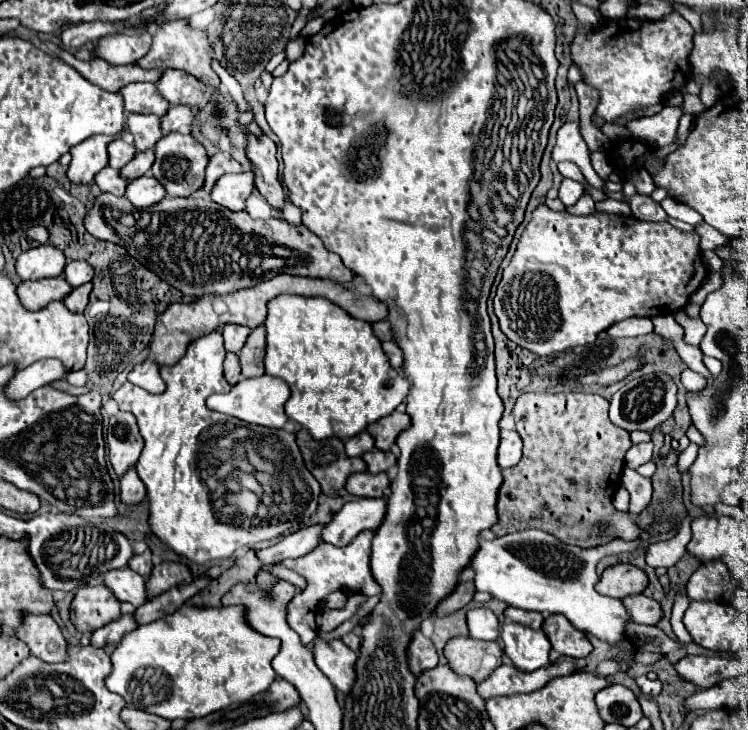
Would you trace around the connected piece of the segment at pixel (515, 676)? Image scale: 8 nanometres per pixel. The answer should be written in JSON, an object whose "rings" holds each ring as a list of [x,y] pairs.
{"rings":[[[558,661],[550,663],[542,669],[536,669],[534,673],[524,673],[518,667],[500,665],[484,683],[478,683],[478,693],[484,699],[498,697],[498,695],[514,695],[514,693],[530,693],[536,689],[542,689],[548,681],[554,677],[564,677],[576,673],[578,667],[570,661]]]}

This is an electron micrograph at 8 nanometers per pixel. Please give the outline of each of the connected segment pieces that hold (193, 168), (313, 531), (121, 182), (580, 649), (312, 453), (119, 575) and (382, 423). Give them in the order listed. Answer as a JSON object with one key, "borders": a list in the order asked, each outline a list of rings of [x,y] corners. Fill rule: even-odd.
{"borders":[[[[170,133],[156,143],[154,151],[156,151],[156,163],[152,165],[152,175],[164,185],[168,197],[190,197],[192,193],[202,189],[204,171],[208,165],[208,153],[204,145],[198,143],[192,135]]],[[[312,525],[312,527],[304,527],[296,533],[290,533],[284,539],[280,539],[278,543],[274,543],[266,549],[260,549],[256,553],[256,557],[262,565],[274,565],[274,563],[282,563],[286,559],[304,557],[320,543],[322,527],[324,525]]],[[[104,167],[104,169],[96,175],[94,181],[96,181],[96,185],[100,187],[100,191],[108,191],[108,193],[114,193],[114,195],[118,195],[118,197],[124,195],[126,185],[130,183],[128,179],[124,179],[124,177],[120,175],[118,169],[112,169],[112,167]]],[[[548,615],[544,619],[542,629],[546,631],[552,649],[556,649],[562,655],[580,659],[586,657],[592,651],[592,643],[588,641],[588,637],[576,629],[572,629],[570,621],[564,615]],[[552,625],[556,625],[556,633],[552,631]]],[[[300,429],[296,441],[306,467],[320,481],[324,493],[332,493],[332,487],[344,487],[352,473],[366,471],[366,463],[360,457],[348,457],[344,453],[344,443],[338,437],[316,441],[306,429]]],[[[130,567],[106,573],[104,585],[116,595],[118,601],[128,601],[134,607],[146,603],[146,579],[132,571]]],[[[394,411],[388,417],[384,417],[384,419],[376,421],[376,423],[372,423],[372,425],[368,425],[368,433],[372,433],[372,437],[376,441],[376,449],[388,451],[394,445],[398,433],[404,431],[404,429],[408,429],[408,423],[410,423],[410,417],[406,413]]]]}

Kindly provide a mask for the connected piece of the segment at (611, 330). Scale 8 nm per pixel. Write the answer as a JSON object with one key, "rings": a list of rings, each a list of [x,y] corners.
{"rings":[[[630,317],[630,319],[618,321],[606,329],[606,333],[610,337],[640,337],[640,335],[648,335],[652,331],[654,331],[654,325],[648,317]]]}

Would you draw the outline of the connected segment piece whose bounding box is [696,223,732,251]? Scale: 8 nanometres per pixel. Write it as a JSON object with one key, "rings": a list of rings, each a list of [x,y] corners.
{"rings":[[[698,223],[696,231],[700,233],[700,247],[702,247],[702,251],[706,251],[706,249],[714,251],[714,249],[724,247],[724,245],[728,245],[732,241],[730,237],[718,233],[718,229],[712,229],[708,223]]]}

